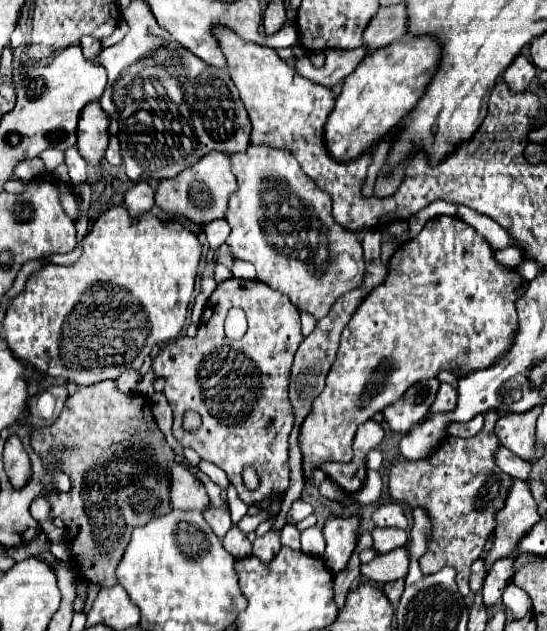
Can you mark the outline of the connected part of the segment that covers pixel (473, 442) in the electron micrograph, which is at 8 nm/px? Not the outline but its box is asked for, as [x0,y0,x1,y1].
[389,410,513,596]

